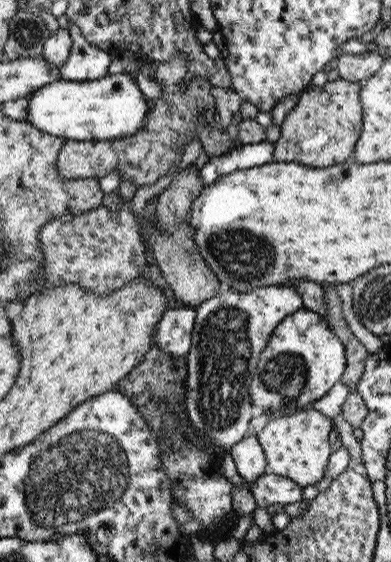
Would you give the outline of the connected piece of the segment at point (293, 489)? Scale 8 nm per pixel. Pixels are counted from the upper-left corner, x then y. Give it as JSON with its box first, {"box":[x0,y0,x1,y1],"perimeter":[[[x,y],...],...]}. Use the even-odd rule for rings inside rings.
{"box":[250,472,303,509],"perimeter":[[[266,472],[259,479],[255,479],[250,486],[250,491],[257,501],[257,507],[266,509],[272,505],[293,504],[303,502],[303,489],[291,478],[285,478],[273,472]]]}

